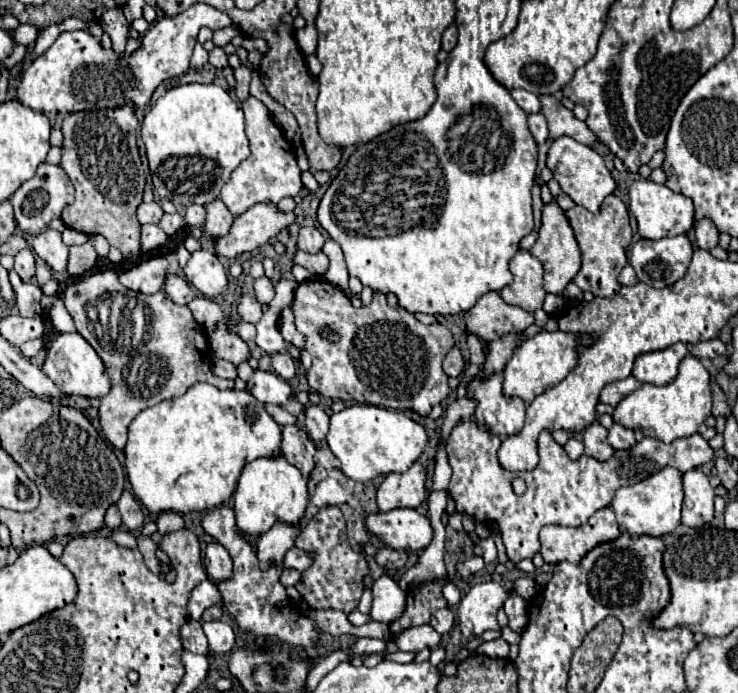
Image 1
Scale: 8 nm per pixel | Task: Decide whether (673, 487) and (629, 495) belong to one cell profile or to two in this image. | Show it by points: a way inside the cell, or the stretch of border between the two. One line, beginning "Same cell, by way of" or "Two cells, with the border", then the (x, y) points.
Same cell, by way of (654, 506)

